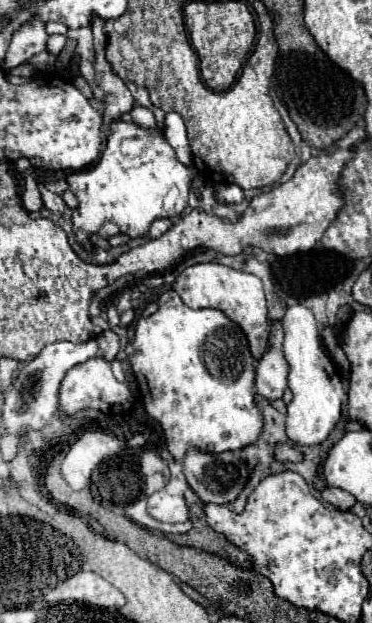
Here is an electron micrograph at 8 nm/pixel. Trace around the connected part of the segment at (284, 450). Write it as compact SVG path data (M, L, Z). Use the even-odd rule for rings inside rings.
M279 444L275 448L275 458L277 460L283 460L283 462L299 462L303 456L289 444Z

